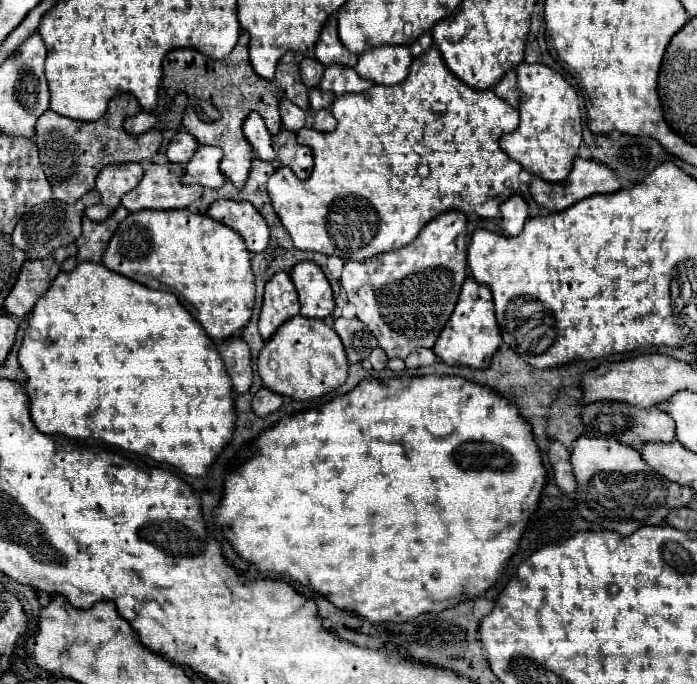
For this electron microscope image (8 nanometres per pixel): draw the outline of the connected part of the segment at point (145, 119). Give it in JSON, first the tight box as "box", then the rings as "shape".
{"box":[125,111,155,135],"shape":[[[141,111],[139,115],[135,115],[135,117],[129,117],[127,121],[125,121],[125,131],[127,133],[133,133],[133,135],[141,135],[141,133],[147,133],[149,129],[153,129],[155,127],[155,115],[153,113],[145,113],[145,111]]]}

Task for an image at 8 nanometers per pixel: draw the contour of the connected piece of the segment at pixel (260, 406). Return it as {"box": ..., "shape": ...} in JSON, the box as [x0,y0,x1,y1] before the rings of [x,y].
{"box":[253,387,283,417],"shape":[[[261,387],[261,389],[255,393],[255,397],[253,397],[253,411],[255,411],[259,417],[265,417],[265,415],[269,415],[269,413],[273,413],[273,411],[279,411],[281,403],[283,403],[283,399],[281,399],[279,395],[275,395],[273,391]]]}

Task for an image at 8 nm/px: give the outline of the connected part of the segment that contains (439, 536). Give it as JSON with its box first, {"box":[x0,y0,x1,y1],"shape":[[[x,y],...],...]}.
{"box":[215,375,547,623],"shape":[[[427,375],[427,377],[392,377],[385,380],[379,379],[363,379],[353,391],[335,397],[331,403],[326,403],[323,409],[309,409],[309,411],[301,411],[295,415],[285,415],[275,427],[265,429],[259,439],[249,447],[249,459],[243,461],[227,479],[225,479],[225,491],[223,491],[223,499],[219,503],[219,507],[215,509],[215,517],[223,529],[223,535],[227,537],[227,541],[235,547],[235,551],[239,553],[239,557],[243,557],[245,561],[257,565],[257,569],[261,573],[279,573],[279,575],[287,575],[295,581],[299,581],[305,587],[311,587],[315,593],[323,595],[325,599],[329,599],[335,607],[339,609],[347,609],[353,611],[355,615],[367,619],[369,623],[403,623],[403,621],[411,621],[421,613],[439,613],[449,609],[451,605],[461,603],[463,599],[473,599],[479,597],[481,593],[485,593],[487,589],[491,589],[503,575],[503,569],[507,565],[507,561],[517,553],[519,549],[519,539],[527,527],[527,521],[531,519],[533,511],[537,511],[539,501],[541,501],[541,491],[547,483],[547,469],[543,467],[543,459],[539,453],[539,447],[533,439],[533,429],[529,425],[529,421],[525,417],[521,417],[519,409],[515,409],[515,405],[511,405],[511,401],[507,401],[505,397],[499,397],[499,393],[491,391],[487,385],[479,385],[479,383],[471,383],[471,381],[463,381],[459,377],[439,377],[439,375]]]}

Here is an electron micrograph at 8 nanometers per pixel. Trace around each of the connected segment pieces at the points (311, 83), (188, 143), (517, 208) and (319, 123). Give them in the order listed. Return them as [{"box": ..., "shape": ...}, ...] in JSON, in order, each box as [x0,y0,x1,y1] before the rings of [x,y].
[{"box":[301,59,325,89],"shape":[[[303,59],[301,61],[301,79],[309,89],[315,89],[319,85],[323,71],[325,71],[325,67],[315,59]]]},{"box":[167,131,199,163],"shape":[[[179,131],[167,147],[167,157],[171,163],[187,163],[195,155],[197,147],[199,143],[195,141],[195,137],[191,137],[191,133]]]},{"box":[501,195,529,235],"shape":[[[513,195],[509,201],[501,205],[501,215],[503,215],[503,223],[501,223],[503,231],[507,235],[519,235],[529,217],[529,205],[521,195]]]},{"box":[313,109,337,133],"shape":[[[329,109],[313,111],[313,127],[315,127],[317,131],[325,131],[325,133],[329,133],[331,129],[335,129],[335,125],[337,125],[337,121],[335,121],[335,117],[331,115]]]}]

